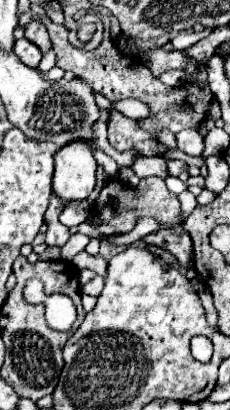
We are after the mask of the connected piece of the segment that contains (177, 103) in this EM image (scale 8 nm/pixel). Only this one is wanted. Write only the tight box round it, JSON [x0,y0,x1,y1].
[44,16,214,134]

